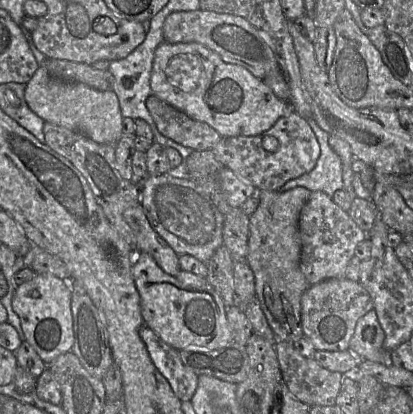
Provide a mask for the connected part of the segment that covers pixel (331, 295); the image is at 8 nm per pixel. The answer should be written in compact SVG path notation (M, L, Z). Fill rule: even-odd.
M332 278L310 285L301 297L301 323L304 336L316 350L349 350L357 321L374 309L373 300L359 281Z

